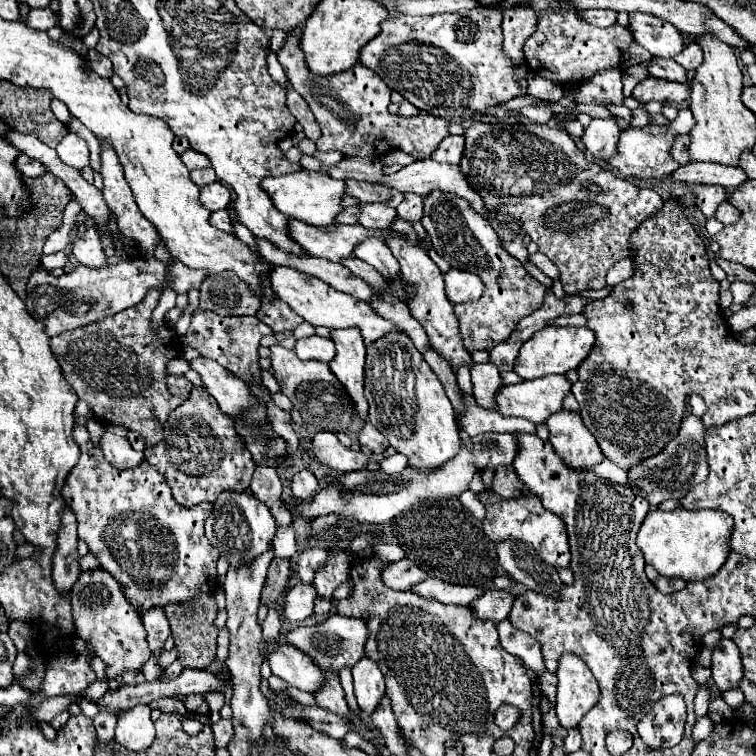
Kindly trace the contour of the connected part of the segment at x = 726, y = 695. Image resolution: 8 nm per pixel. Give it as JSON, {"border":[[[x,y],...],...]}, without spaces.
{"border":[[[727,690],[721,694],[723,700],[731,706],[731,708],[741,708],[745,704],[745,698],[743,698],[743,692],[741,690]]]}

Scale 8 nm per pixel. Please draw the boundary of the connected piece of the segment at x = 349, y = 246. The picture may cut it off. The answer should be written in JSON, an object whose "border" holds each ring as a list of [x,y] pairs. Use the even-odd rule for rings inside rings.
{"border":[[[289,220],[289,234],[291,238],[309,254],[313,256],[323,256],[331,262],[339,262],[341,258],[351,258],[353,248],[369,238],[369,236],[379,236],[387,238],[387,230],[365,230],[361,224],[345,226],[345,224],[335,224],[329,230],[317,230],[317,226],[305,226],[305,222]]]}

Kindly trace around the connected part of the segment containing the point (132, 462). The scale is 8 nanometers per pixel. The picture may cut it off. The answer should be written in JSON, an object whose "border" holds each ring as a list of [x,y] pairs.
{"border":[[[103,432],[99,440],[99,448],[105,454],[105,460],[111,462],[115,468],[133,468],[139,466],[143,460],[141,452],[135,452],[125,436],[117,436],[111,432]]]}

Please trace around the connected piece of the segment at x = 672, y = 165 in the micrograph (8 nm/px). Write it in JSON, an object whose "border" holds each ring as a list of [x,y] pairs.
{"border":[[[681,108],[679,116],[665,128],[665,126],[643,126],[643,128],[629,128],[627,132],[621,132],[617,142],[617,154],[613,158],[607,158],[605,164],[615,168],[621,176],[627,178],[661,178],[667,174],[673,174],[673,170],[679,168],[679,164],[669,156],[669,150],[673,146],[673,140],[677,134],[685,134],[695,126],[693,114],[689,108]]]}

